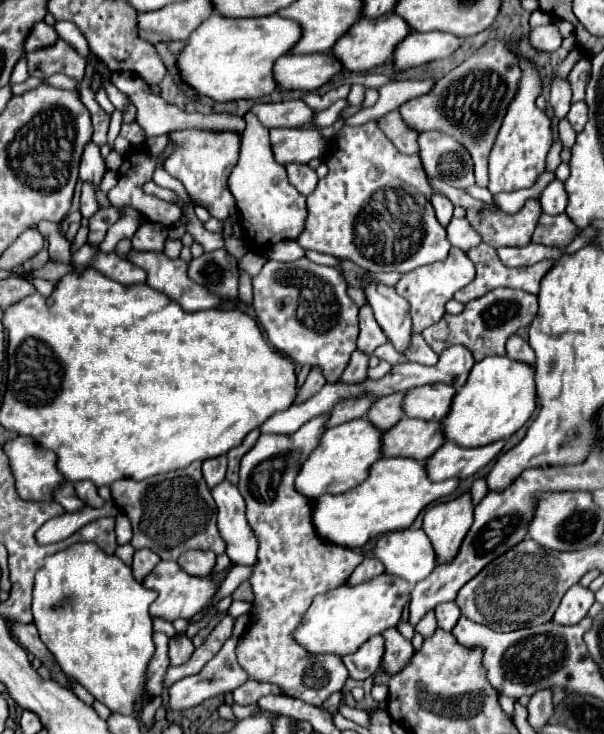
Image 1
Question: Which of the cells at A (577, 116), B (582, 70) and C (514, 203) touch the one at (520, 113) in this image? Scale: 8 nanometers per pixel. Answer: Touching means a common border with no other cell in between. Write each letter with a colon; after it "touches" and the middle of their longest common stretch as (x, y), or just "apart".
A: apart
B: apart
C: touches (521, 188)

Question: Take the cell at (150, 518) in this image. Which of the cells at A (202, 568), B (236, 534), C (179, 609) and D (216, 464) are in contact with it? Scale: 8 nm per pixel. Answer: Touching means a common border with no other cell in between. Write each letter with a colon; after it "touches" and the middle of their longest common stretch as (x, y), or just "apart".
A: touches (198, 549)
B: touches (216, 520)
C: touches (170, 559)
D: touches (203, 476)

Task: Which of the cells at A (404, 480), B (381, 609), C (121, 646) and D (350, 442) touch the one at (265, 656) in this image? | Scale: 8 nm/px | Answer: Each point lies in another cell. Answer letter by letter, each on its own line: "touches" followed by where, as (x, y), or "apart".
A: touches (321, 536)
B: touches (302, 619)
C: apart
D: touches (301, 466)

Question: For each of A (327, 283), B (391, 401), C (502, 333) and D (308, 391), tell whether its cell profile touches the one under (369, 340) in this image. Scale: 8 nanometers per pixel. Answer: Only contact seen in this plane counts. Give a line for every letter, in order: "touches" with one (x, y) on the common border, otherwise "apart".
A: touches (359, 328)
B: apart
C: apart
D: apart

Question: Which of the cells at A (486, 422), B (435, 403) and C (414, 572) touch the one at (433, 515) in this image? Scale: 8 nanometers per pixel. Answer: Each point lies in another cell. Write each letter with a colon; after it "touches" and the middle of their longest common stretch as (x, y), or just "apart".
A: apart
B: apart
C: touches (431, 545)

